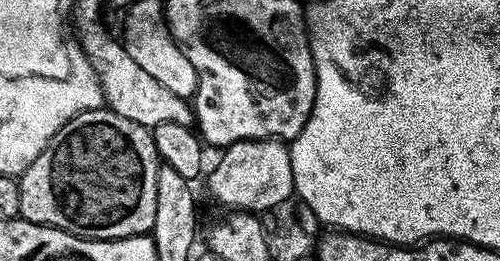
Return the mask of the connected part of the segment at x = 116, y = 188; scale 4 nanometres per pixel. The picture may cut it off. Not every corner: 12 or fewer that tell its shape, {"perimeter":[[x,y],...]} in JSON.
{"perimeter":[[80,111],[18,179],[18,214],[150,235],[151,128]]}

